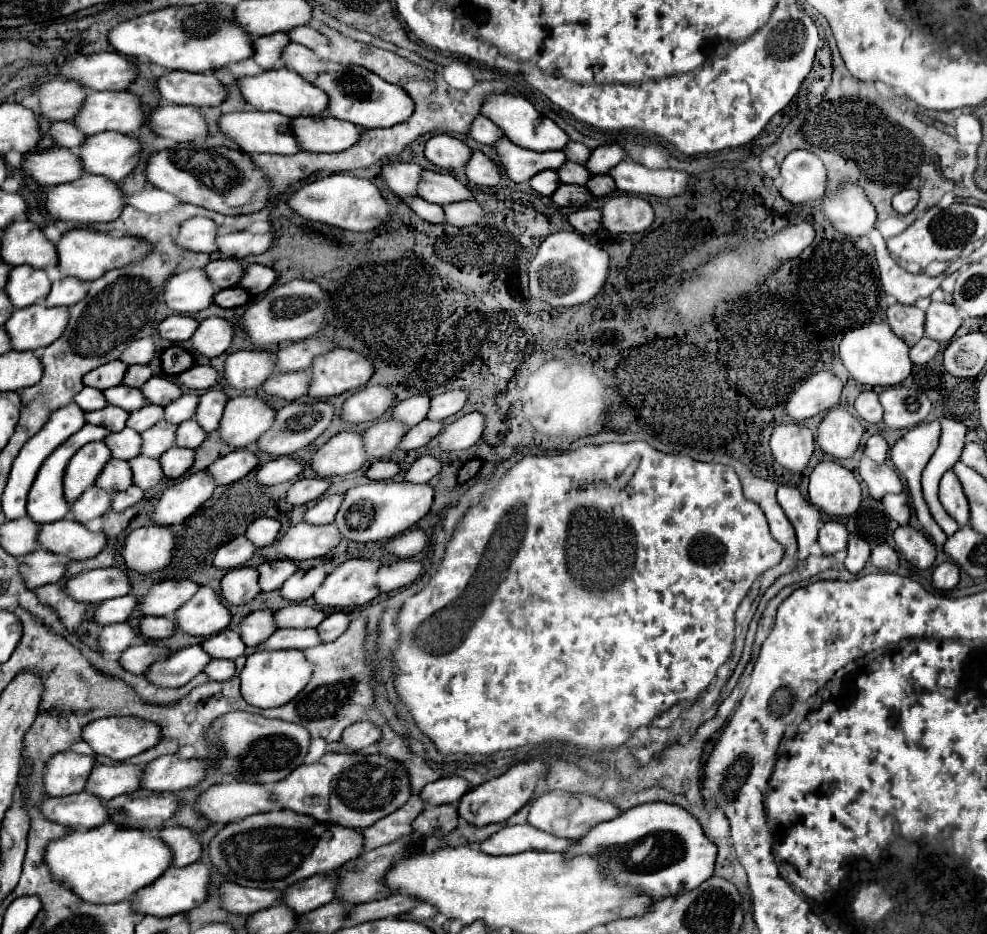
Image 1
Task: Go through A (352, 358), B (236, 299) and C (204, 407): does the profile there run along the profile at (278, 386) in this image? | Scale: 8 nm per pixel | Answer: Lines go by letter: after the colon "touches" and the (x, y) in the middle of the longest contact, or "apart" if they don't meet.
A: touches (308, 384)
B: apart
C: apart

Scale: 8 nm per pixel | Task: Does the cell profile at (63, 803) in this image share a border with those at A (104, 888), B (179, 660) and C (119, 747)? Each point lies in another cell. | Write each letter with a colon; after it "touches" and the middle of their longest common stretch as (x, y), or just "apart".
A: touches (89, 828)
B: apart
C: apart

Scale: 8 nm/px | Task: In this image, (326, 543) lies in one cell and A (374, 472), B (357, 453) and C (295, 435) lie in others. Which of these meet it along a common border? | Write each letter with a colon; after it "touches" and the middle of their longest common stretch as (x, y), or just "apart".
A: apart
B: apart
C: apart

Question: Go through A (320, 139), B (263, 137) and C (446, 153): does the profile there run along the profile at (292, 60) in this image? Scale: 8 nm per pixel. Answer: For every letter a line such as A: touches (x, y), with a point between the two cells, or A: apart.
A: apart
B: apart
C: apart

